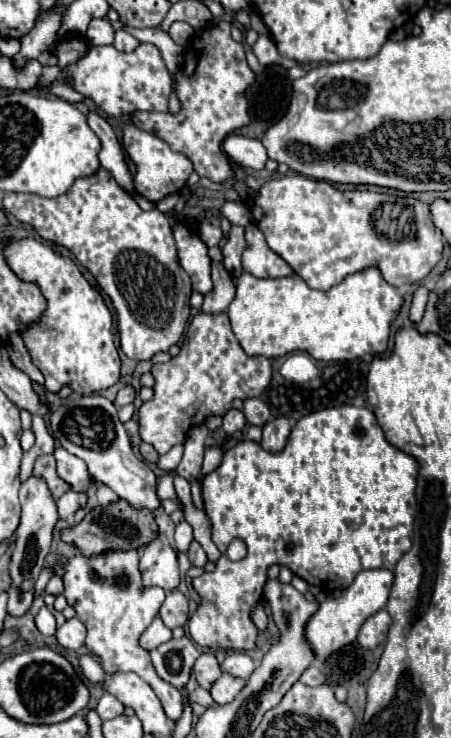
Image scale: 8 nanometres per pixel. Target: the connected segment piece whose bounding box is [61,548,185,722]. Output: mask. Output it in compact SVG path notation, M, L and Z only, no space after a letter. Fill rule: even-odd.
M107 550L91 558L73 554L63 564L65 598L75 610L77 618L87 628L85 646L93 656L101 660L109 672L135 672L141 676L163 704L169 720L177 722L185 710L185 698L179 690L173 690L167 682L157 678L147 650L141 650L139 636L147 630L153 618L159 614L167 592L163 588L145 588L139 572L139 550Z

